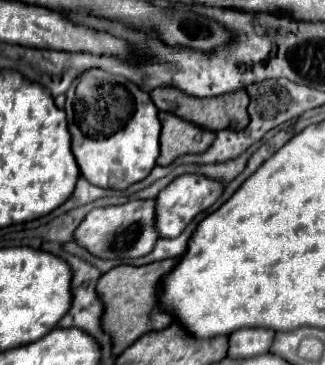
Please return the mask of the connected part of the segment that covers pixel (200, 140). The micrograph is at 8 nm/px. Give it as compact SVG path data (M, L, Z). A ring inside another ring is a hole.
M160 113L162 123L162 135L160 135L160 157L158 165L166 167L180 155L196 155L206 151L214 139L216 133L204 131L202 127L192 127L192 123L184 123L184 119L176 119L176 115L164 115Z

